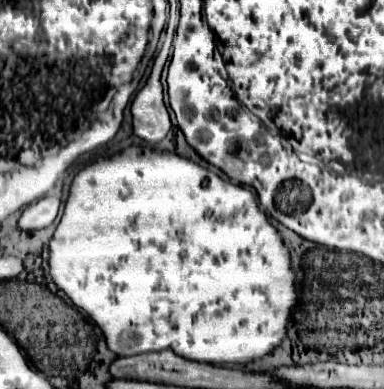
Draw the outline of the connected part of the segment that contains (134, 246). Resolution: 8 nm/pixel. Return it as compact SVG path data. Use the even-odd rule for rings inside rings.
M135 145L111 157L97 157L91 165L85 165L75 175L69 187L69 197L65 201L63 217L49 241L47 263L49 263L49 275L53 283L71 299L71 303L79 311L85 311L89 319L103 331L109 351L113 351L117 357L173 349L179 357L189 359L189 361L213 363L213 365L215 363L245 365L249 361L255 361L273 353L283 343L283 339L287 337L287 325L291 321L293 309L299 303L297 273L291 265L289 249L283 237L279 235L277 227L273 227L267 215L259 209L251 189L241 187L229 179L223 179L217 173L203 169L201 165L197 165L195 161L187 157L179 157L177 153L135 147Z

